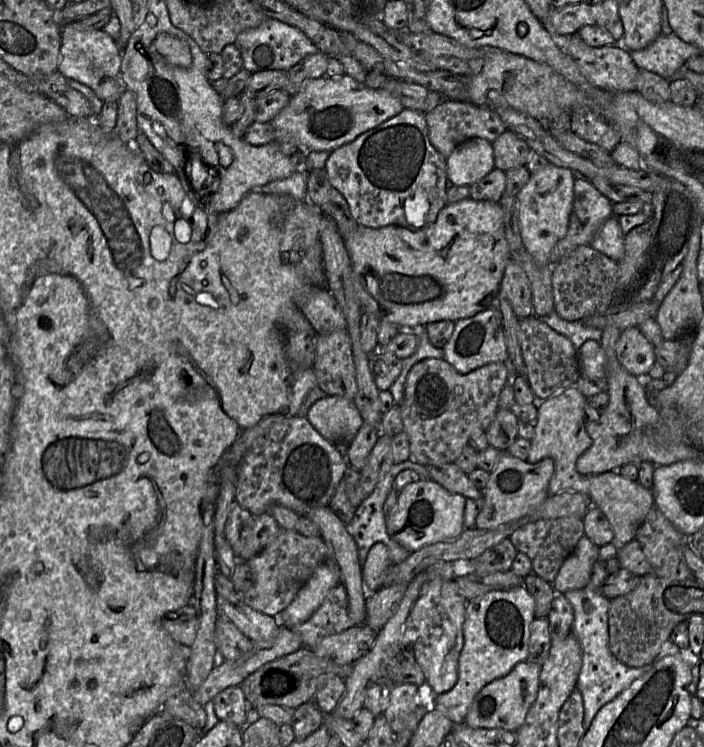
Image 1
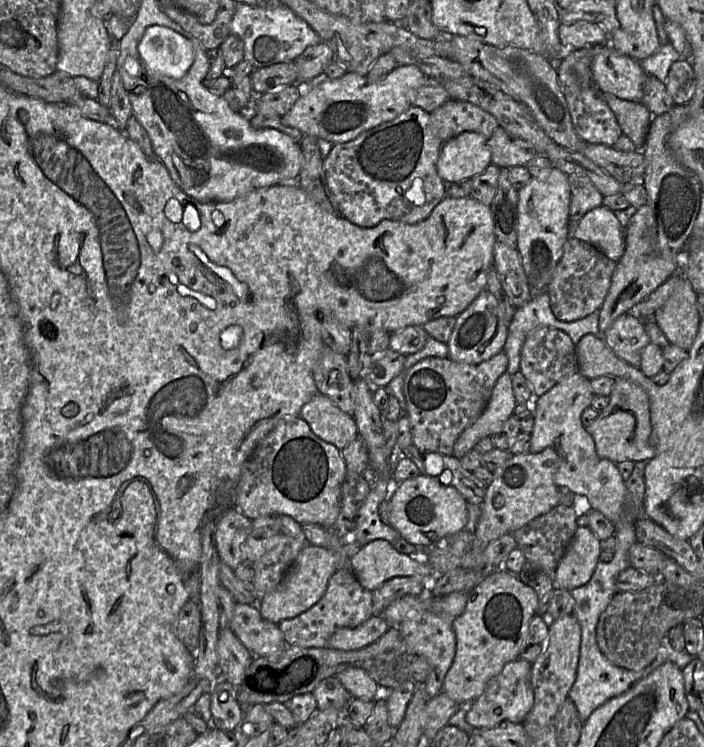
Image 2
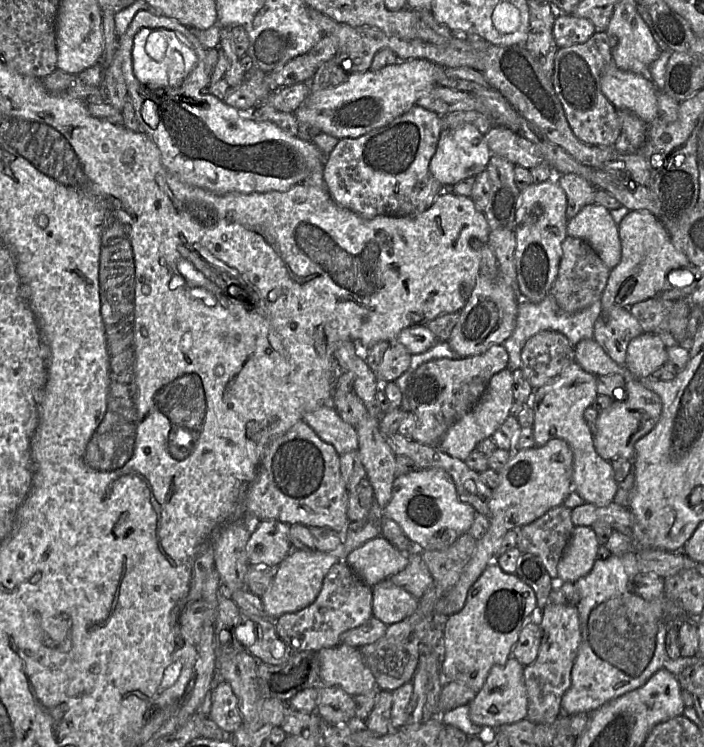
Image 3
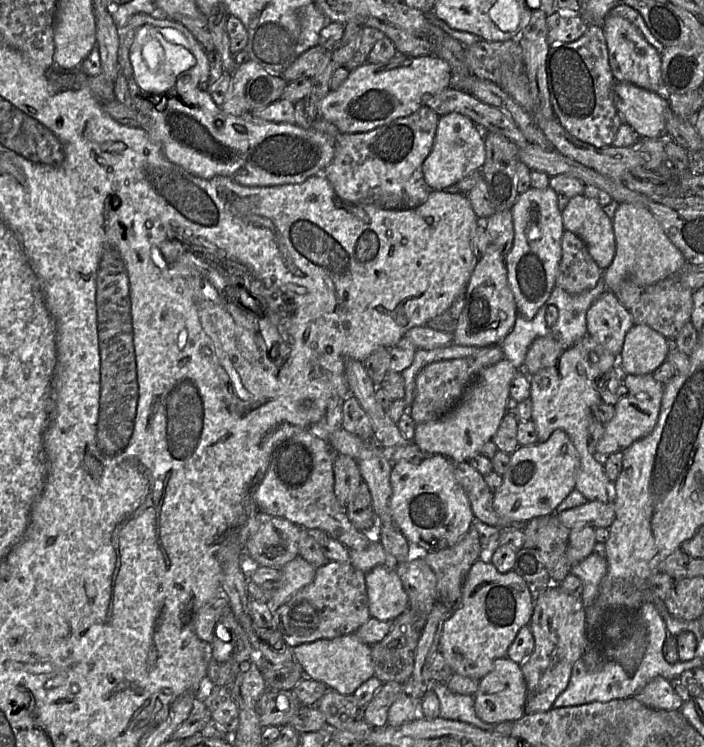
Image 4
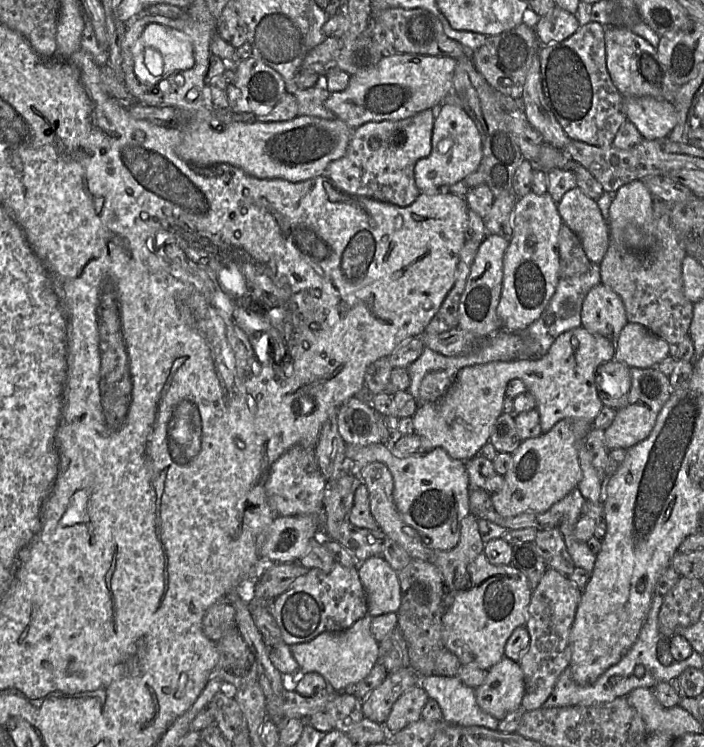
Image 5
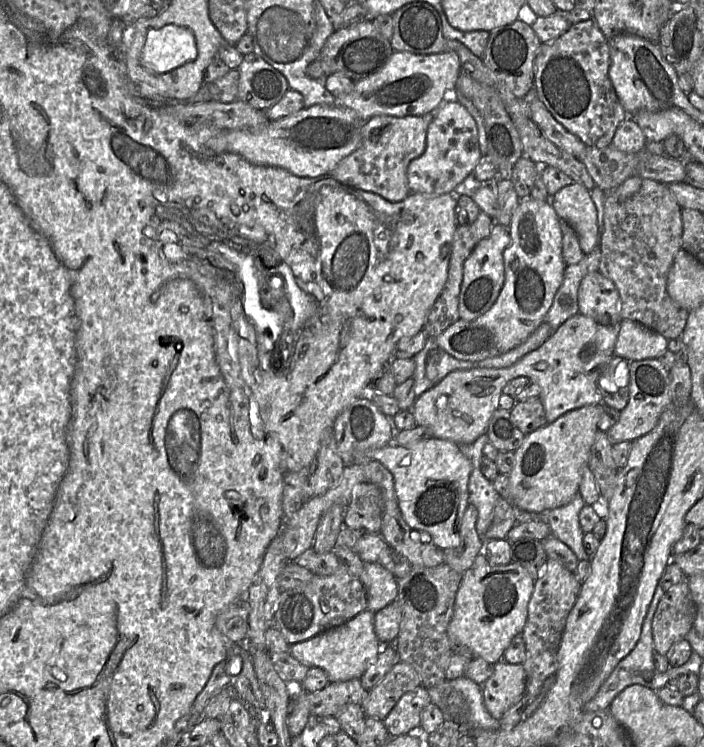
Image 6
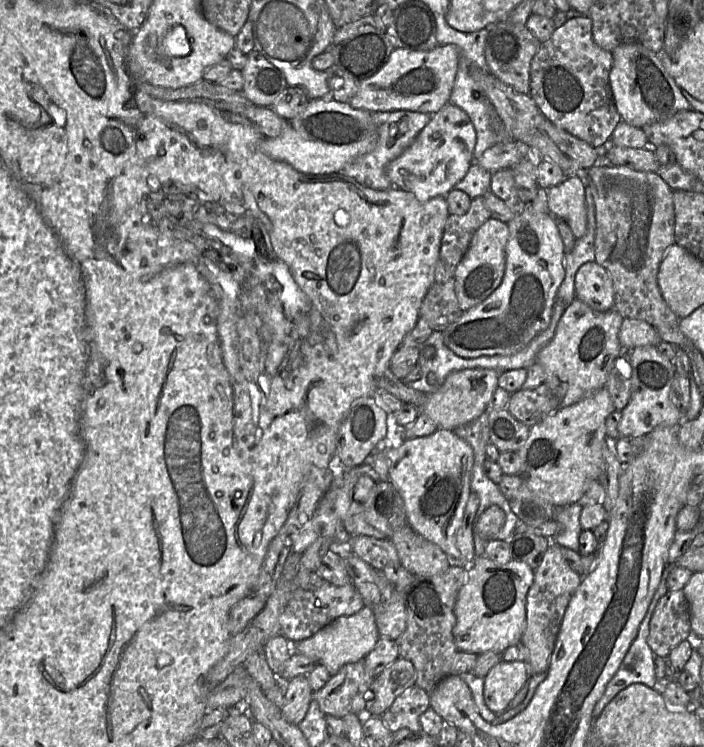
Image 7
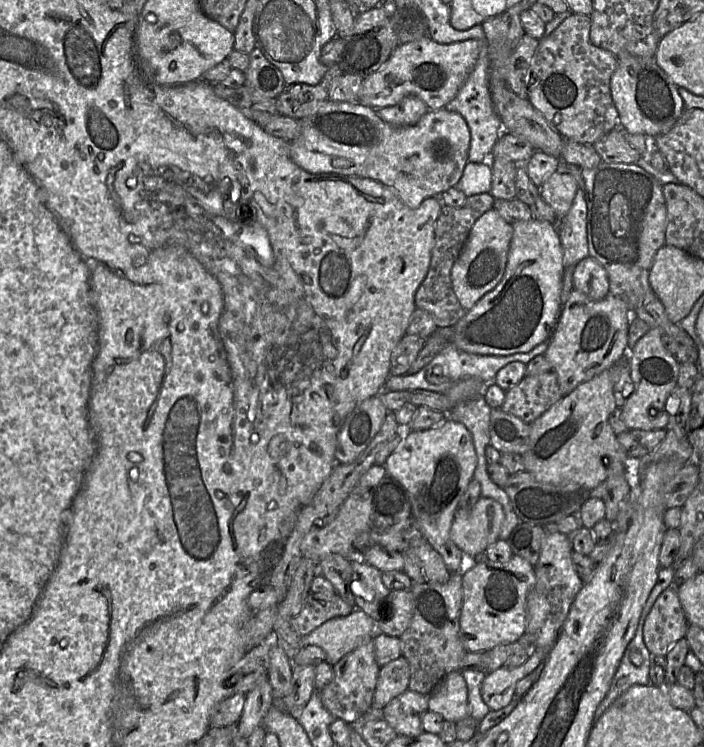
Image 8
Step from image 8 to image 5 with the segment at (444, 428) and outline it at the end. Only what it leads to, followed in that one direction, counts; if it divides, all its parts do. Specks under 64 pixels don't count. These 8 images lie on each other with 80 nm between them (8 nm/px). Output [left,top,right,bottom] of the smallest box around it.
[345,444,470,551]

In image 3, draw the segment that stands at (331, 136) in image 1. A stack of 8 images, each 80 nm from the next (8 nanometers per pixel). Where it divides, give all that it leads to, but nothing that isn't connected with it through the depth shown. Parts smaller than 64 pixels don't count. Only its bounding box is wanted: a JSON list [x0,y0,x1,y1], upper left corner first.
[294,59,440,139]

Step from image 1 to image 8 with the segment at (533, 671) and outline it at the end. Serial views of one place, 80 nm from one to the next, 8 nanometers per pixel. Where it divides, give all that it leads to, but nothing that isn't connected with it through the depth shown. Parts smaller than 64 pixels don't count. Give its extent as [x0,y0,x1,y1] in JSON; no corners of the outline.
[482,648,549,710]

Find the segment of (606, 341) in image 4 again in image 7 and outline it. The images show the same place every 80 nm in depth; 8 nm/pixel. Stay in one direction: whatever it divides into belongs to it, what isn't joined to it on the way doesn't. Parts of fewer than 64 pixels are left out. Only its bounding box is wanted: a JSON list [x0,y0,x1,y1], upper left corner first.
[575,261,614,312]

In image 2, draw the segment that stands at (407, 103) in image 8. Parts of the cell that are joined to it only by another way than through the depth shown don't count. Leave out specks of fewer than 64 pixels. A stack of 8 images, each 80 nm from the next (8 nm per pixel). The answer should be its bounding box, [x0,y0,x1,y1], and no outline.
[323,106,446,227]

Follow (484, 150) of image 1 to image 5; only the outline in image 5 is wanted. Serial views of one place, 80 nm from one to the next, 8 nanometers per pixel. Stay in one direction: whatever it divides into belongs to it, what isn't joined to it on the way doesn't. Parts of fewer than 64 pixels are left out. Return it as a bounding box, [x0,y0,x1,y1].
[415,103,482,194]

